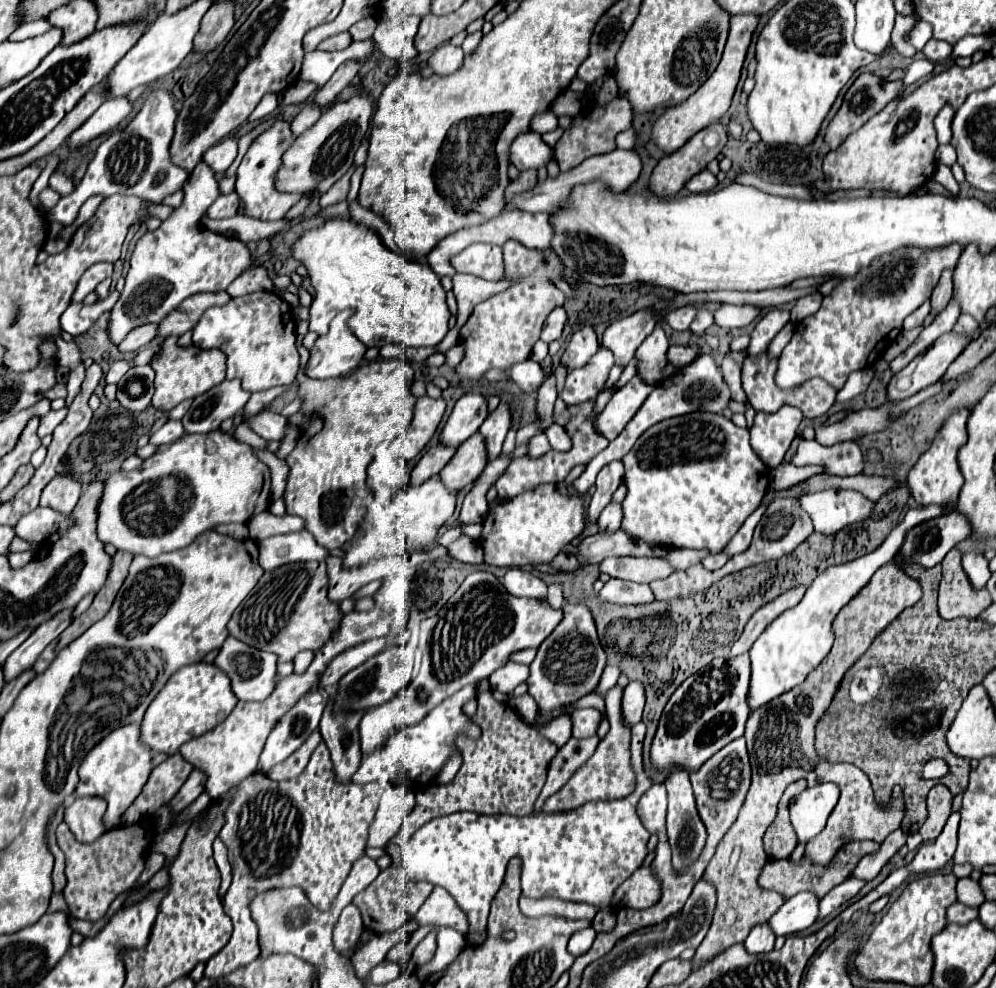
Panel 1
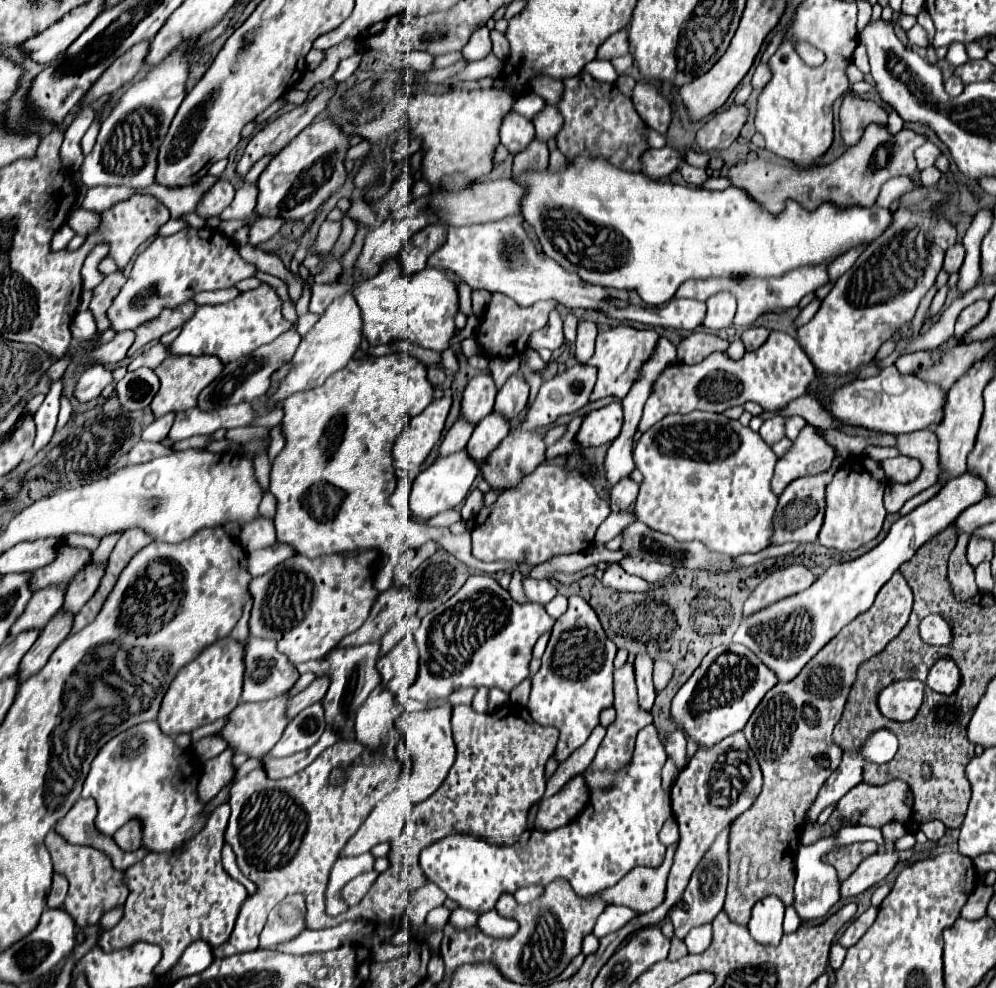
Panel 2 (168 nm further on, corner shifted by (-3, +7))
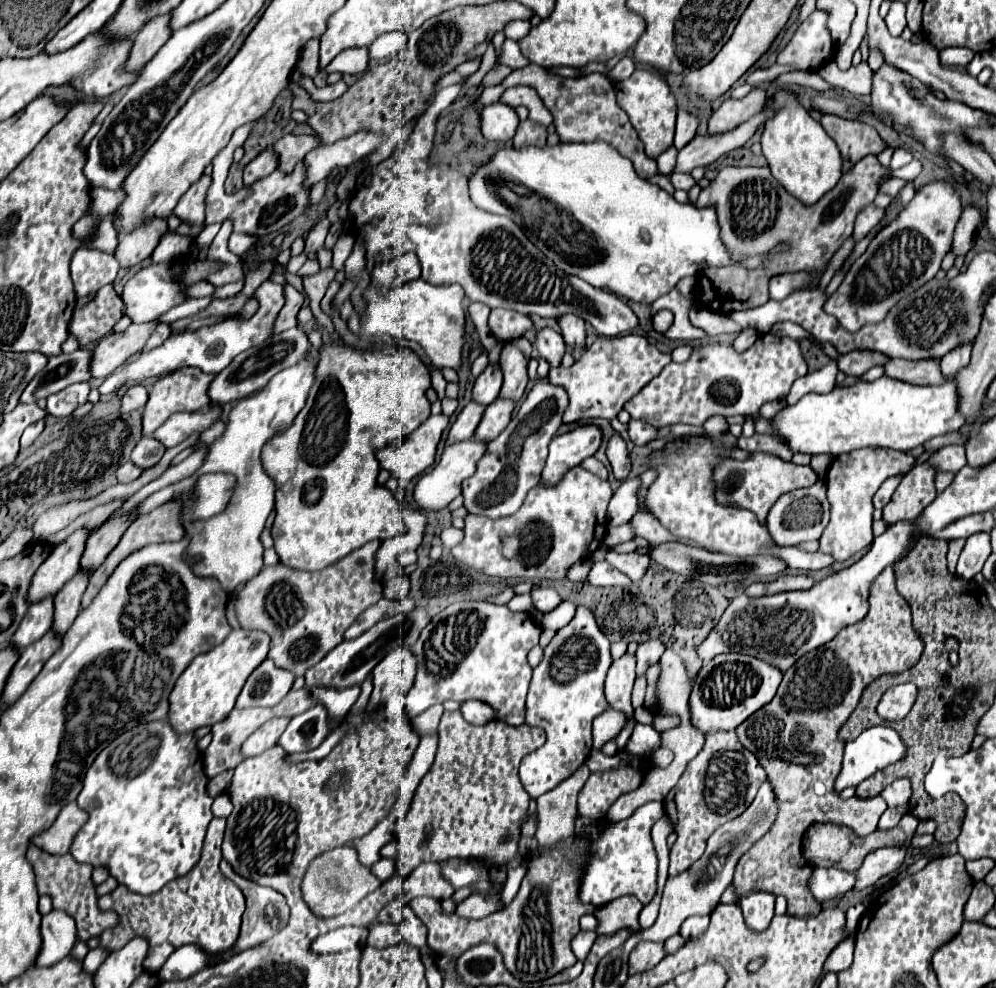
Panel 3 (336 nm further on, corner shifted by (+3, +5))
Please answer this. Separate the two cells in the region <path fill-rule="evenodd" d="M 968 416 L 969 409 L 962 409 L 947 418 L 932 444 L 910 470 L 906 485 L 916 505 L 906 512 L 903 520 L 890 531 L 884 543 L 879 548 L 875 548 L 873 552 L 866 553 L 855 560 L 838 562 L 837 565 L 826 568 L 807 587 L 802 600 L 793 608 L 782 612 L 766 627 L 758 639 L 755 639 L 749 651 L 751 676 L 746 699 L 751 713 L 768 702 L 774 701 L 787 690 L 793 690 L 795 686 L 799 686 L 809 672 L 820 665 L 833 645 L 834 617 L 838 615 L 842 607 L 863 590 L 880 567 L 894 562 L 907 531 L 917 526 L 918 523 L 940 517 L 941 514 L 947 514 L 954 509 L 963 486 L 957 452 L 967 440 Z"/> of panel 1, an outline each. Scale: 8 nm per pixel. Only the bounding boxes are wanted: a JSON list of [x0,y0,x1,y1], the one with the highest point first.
[[906,409,969,509],[746,505,954,713]]

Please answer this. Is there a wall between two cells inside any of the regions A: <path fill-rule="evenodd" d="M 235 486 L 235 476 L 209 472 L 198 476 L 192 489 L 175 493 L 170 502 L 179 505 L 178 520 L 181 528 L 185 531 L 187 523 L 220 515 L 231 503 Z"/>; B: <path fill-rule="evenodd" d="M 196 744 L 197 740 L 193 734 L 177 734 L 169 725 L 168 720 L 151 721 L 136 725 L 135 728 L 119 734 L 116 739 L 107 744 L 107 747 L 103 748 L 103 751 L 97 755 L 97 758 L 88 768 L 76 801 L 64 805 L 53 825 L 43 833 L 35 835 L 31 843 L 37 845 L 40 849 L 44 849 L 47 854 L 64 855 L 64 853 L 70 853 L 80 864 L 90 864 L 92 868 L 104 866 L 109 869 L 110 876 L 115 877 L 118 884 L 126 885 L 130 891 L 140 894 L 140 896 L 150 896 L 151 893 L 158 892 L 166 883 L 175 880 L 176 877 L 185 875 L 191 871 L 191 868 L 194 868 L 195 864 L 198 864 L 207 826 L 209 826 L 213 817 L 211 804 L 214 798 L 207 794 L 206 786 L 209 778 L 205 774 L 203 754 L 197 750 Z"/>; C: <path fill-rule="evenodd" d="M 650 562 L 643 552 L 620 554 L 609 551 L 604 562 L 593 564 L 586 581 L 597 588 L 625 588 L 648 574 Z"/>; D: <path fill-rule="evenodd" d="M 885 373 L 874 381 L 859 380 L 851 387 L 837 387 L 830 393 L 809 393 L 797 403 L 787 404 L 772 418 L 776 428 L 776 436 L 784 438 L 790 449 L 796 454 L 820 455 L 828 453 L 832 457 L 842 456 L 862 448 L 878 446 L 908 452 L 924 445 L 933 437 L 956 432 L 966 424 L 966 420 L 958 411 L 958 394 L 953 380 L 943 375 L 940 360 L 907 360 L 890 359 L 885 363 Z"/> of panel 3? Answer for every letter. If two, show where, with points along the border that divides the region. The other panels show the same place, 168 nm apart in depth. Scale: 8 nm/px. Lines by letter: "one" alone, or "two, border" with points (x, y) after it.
A: one
B: two, border (76, 801), (87, 813), (87, 819), (74, 834), (69, 849), (70, 852)
C: two, border (604, 561), (624, 572), (632, 581)
D: two, border (884, 375), (922, 385), (940, 384), (948, 380)

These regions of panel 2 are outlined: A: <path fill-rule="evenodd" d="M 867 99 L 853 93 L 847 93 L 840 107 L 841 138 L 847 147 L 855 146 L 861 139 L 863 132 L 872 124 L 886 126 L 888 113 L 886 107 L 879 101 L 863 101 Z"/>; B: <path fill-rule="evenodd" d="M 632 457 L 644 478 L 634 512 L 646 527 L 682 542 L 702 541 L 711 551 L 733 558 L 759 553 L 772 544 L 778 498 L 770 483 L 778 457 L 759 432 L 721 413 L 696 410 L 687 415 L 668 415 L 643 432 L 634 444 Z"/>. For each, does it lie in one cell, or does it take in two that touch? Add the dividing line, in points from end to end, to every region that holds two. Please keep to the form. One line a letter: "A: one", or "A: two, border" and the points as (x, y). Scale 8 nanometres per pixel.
A: one
B: one

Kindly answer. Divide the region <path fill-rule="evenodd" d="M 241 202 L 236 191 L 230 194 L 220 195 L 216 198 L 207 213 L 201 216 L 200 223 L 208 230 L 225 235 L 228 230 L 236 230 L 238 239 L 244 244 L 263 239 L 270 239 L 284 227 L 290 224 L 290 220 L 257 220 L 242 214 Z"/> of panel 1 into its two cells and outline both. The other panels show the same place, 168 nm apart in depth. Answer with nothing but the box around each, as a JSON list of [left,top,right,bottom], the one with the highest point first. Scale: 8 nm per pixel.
[[207,191,242,219],[200,212,290,244]]

